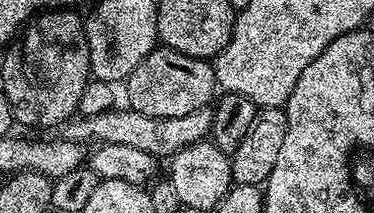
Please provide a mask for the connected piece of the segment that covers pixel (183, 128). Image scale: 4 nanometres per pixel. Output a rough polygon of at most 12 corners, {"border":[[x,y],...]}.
{"border":[[126,107],[65,124],[69,141],[158,159],[205,140],[209,108],[158,118]]}

